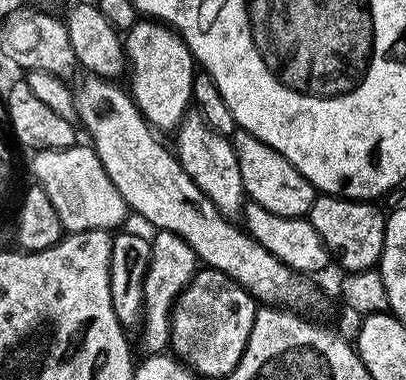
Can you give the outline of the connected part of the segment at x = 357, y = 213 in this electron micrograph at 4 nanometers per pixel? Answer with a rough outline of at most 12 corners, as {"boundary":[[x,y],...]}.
{"boundary":[[321,194],[307,219],[346,273],[381,259],[387,216]]}

